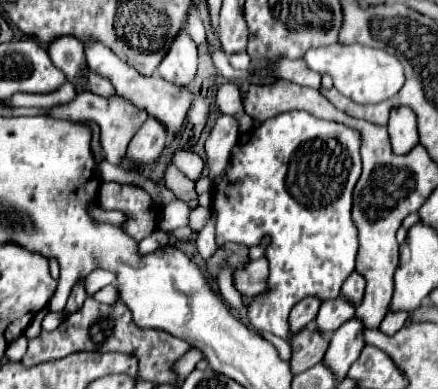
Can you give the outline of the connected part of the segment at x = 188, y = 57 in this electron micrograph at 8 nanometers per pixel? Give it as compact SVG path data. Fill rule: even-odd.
M180 32L164 62L158 66L158 74L176 86L188 86L196 76L196 64L196 44L186 36L186 32Z

